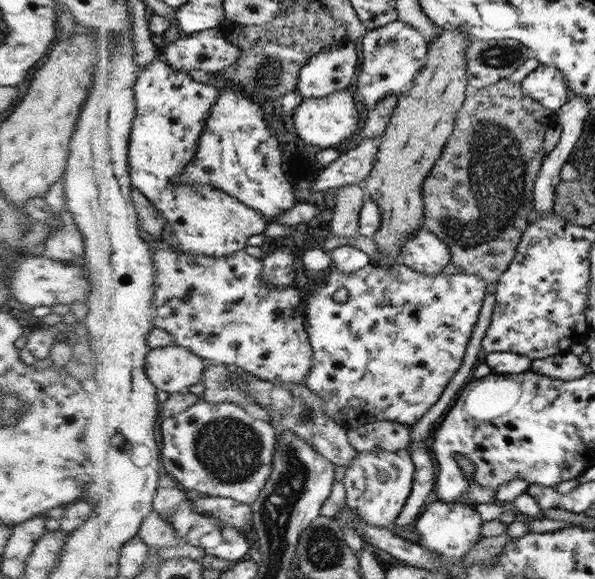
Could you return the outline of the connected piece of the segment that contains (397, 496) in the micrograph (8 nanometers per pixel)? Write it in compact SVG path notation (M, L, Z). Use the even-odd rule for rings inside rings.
M406 448L398 451L357 451L357 457L350 465L346 465L346 479L343 482L346 488L346 504L355 511L359 518L372 527L390 527L401 515L405 504L413 490L413 474L416 473L416 464Z

